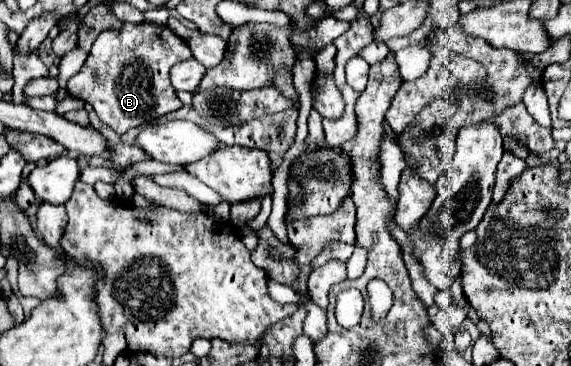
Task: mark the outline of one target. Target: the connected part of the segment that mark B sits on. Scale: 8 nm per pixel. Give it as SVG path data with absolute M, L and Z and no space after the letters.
M124 24L120 32L104 30L82 70L68 80L68 94L92 104L98 118L114 132L124 134L128 128L150 124L156 118L182 106L170 84L170 68L192 56L188 44L168 26Z

